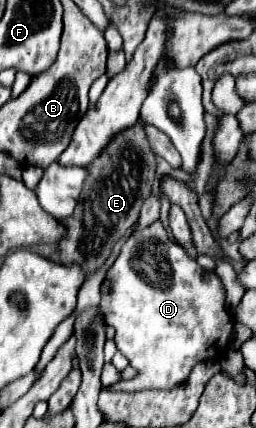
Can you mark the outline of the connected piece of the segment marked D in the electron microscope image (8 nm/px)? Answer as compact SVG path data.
M155 221L151 227L133 233L133 235L125 241L125 245L121 247L121 255L117 257L117 261L115 261L113 267L111 267L111 279L115 279L115 287L111 287L111 299L101 299L101 307L103 307L103 311L107 311L107 325L115 327L115 331L117 331L117 333L115 333L117 349L129 359L129 365L137 369L137 375L135 375L133 379L129 379L129 381L123 381L123 379L121 379L121 381L117 381L117 383L113 383L113 385L109 385L109 387L103 387L103 391L135 393L135 391L143 391L143 389L171 389L171 387L179 387L179 383L183 383L183 379L187 379L187 375L191 373L191 369L193 369L197 363L207 361L207 359L217 359L217 357L221 357L221 355L227 351L227 347L231 345L235 321L233 321L231 311L227 309L227 303L225 303L225 287L223 287L219 275L217 275L215 271L205 271L203 267L199 267L197 261L191 259L183 247L179 247L177 243L173 243L173 241L169 239L169 233L167 233L167 229L163 227L161 221Z

